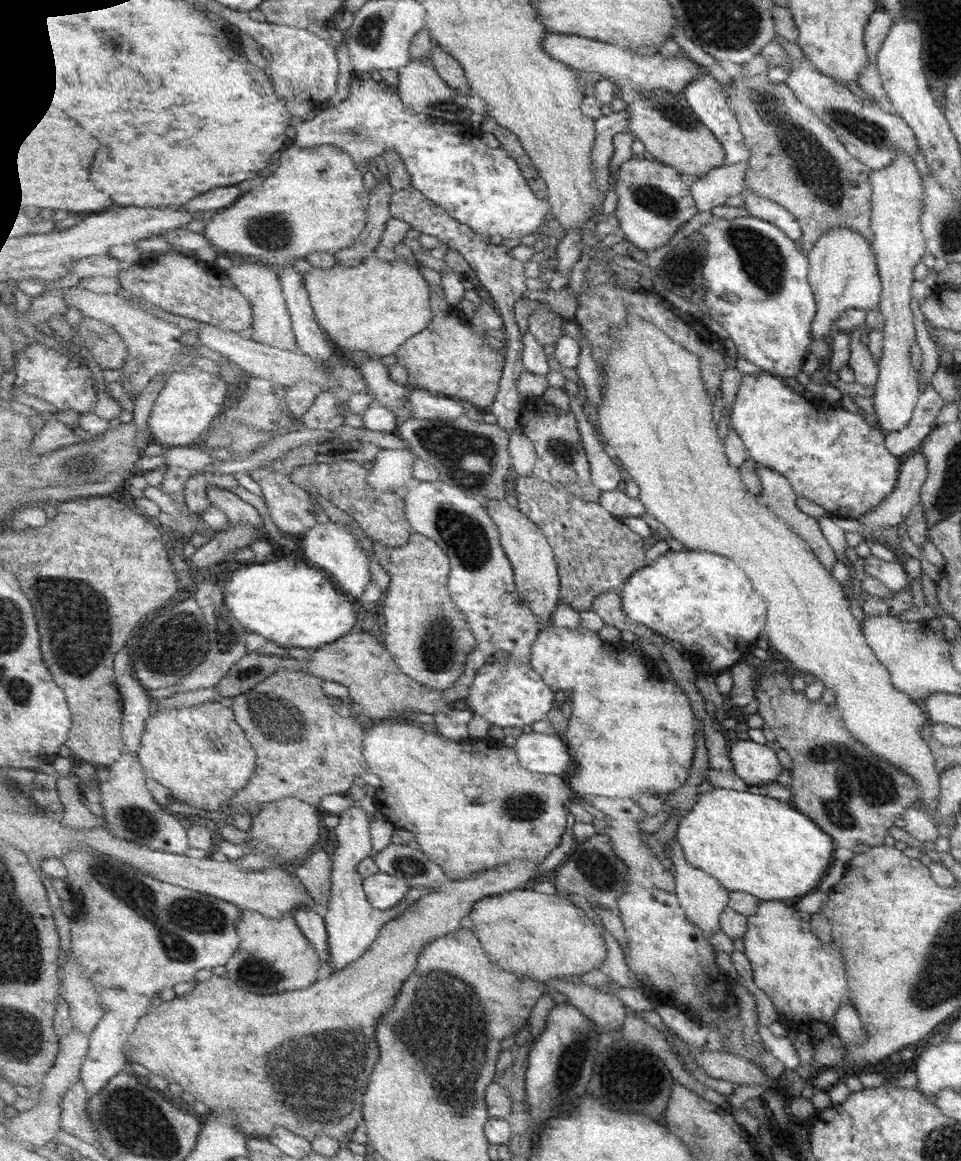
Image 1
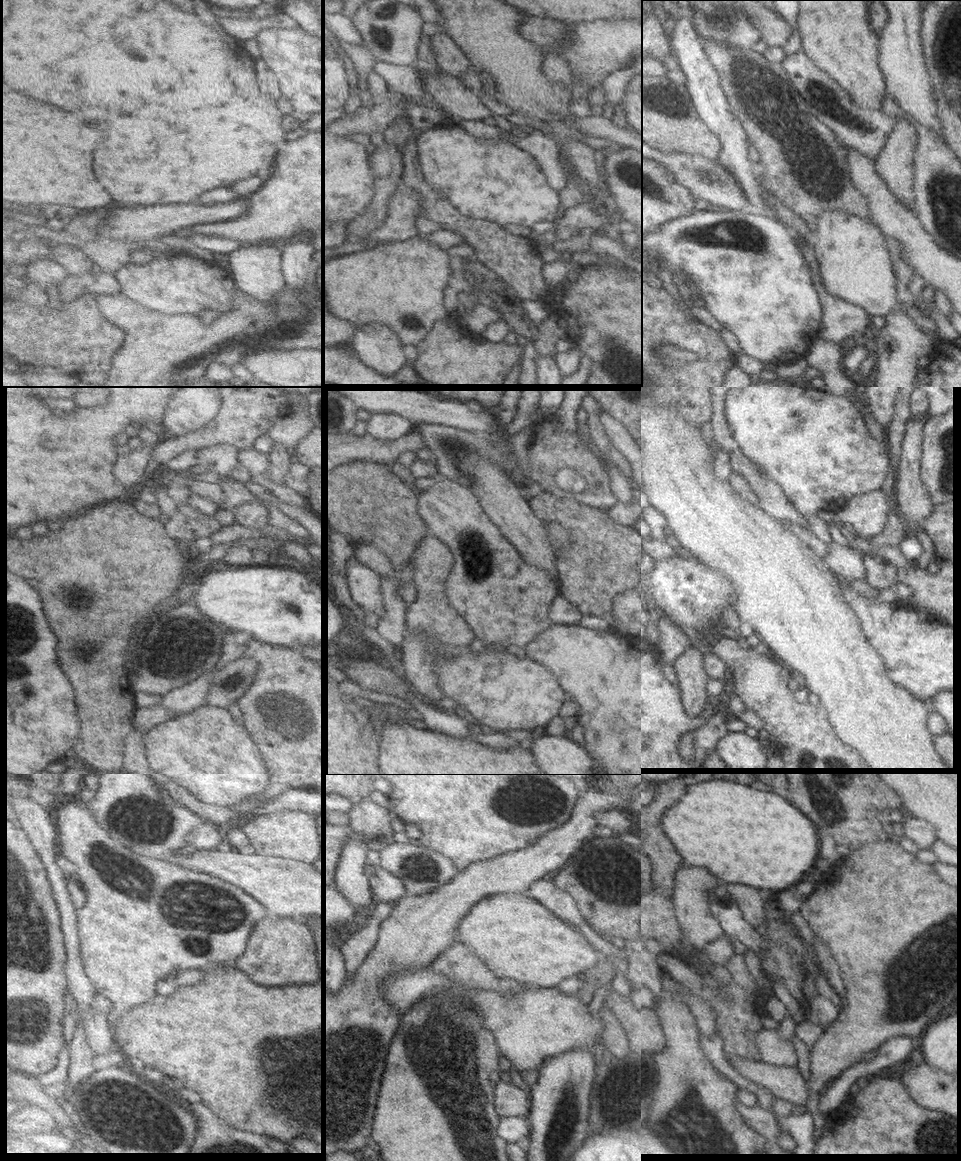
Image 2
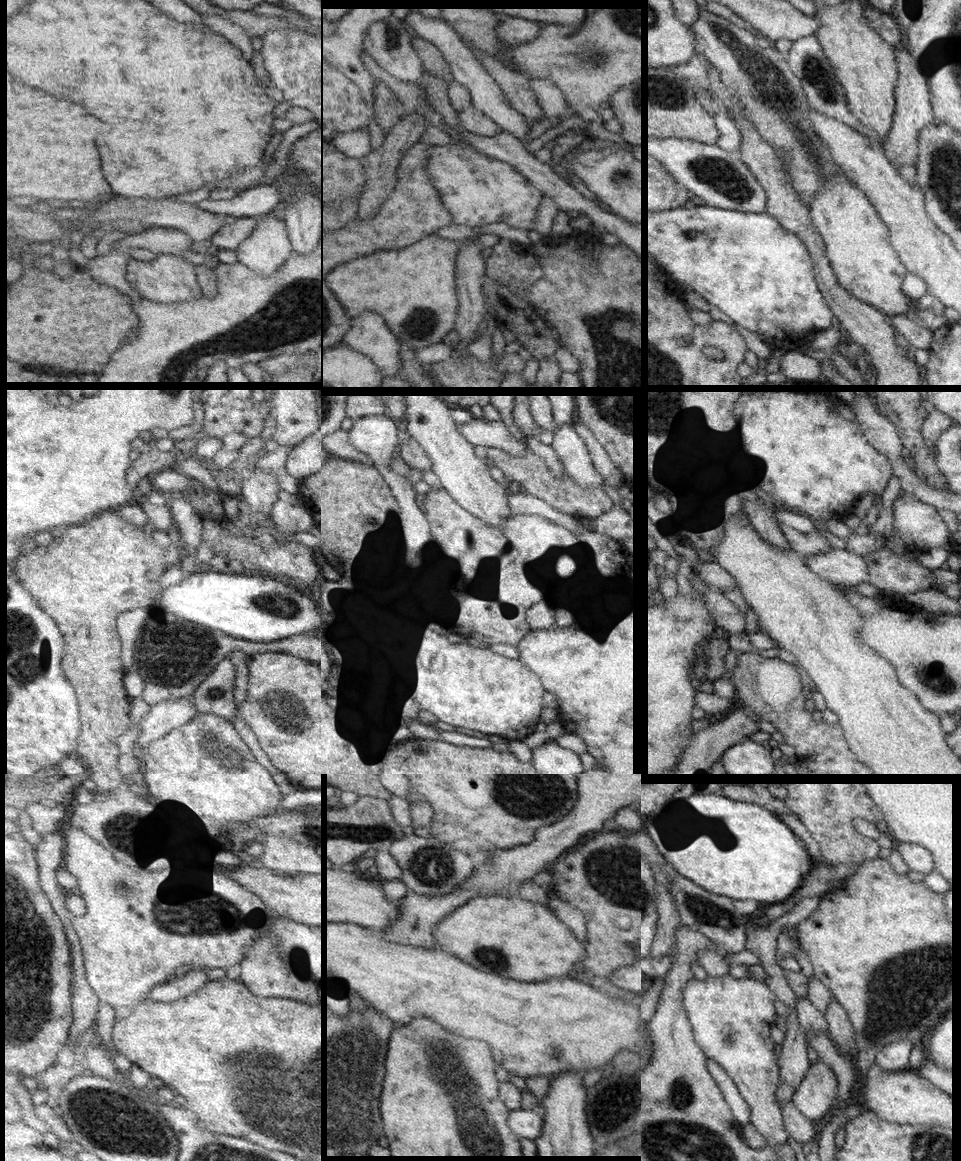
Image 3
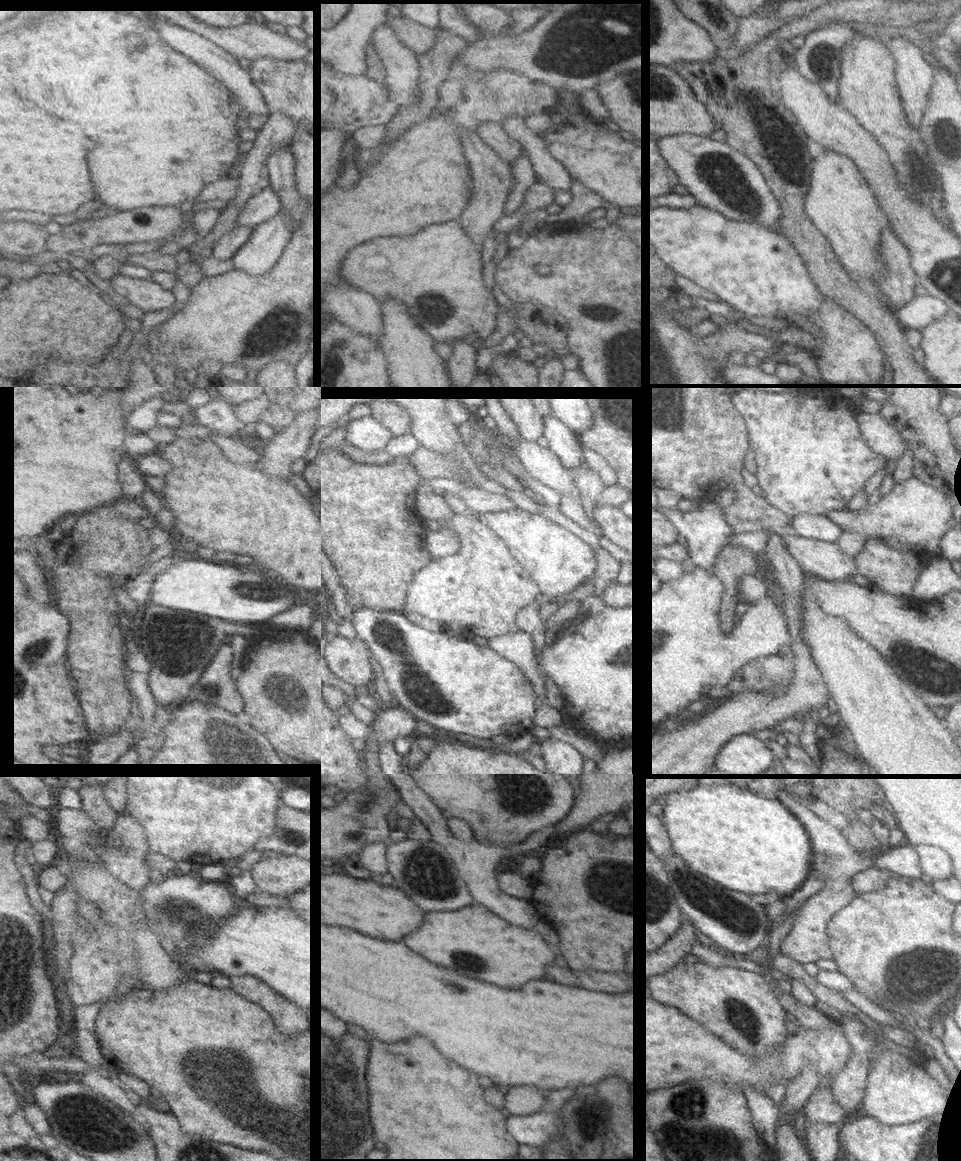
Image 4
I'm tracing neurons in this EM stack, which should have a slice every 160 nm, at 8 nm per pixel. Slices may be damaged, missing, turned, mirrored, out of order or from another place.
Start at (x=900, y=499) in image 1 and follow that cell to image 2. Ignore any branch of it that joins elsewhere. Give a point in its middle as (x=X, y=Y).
(x=867, y=513)

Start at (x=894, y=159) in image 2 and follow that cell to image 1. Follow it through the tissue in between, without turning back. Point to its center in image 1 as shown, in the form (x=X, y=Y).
(x=898, y=194)

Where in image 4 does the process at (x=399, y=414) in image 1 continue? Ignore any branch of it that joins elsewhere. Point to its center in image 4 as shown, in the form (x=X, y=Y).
(x=353, y=307)

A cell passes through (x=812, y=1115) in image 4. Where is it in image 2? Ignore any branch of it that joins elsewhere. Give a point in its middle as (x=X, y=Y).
(x=905, y=944)

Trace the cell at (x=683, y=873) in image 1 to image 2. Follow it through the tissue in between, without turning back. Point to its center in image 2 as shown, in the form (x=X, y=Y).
(x=692, y=884)

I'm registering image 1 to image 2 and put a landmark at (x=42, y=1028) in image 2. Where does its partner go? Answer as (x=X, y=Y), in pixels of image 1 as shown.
(x=36, y=1037)

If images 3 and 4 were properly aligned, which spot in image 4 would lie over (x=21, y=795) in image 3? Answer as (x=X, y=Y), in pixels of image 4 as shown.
(x=6, y=797)

